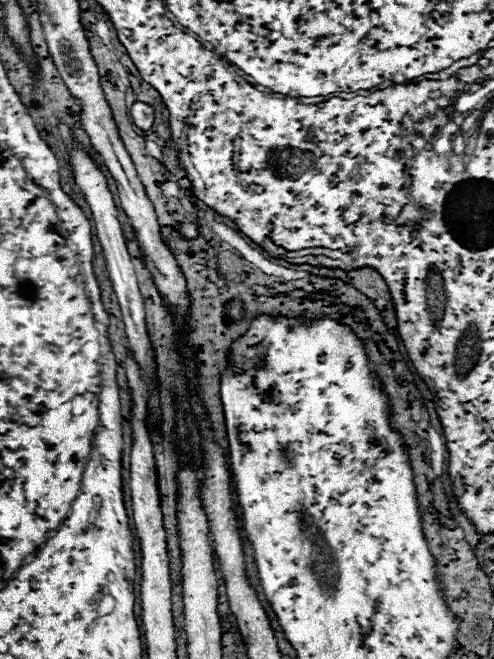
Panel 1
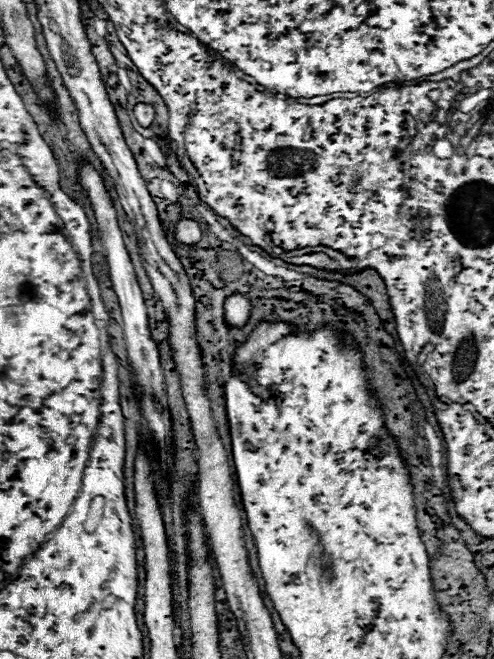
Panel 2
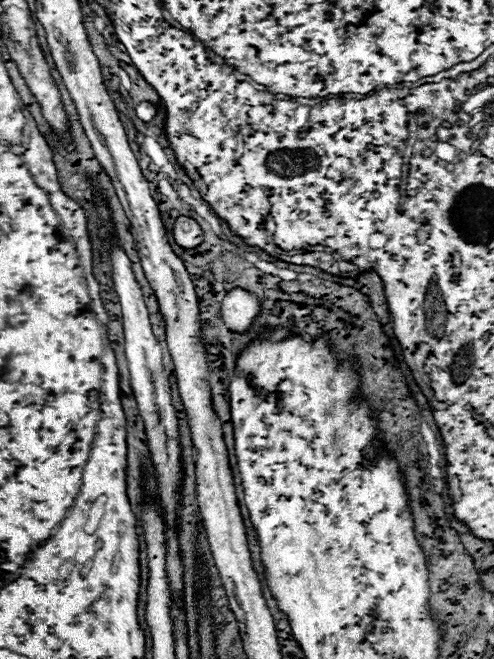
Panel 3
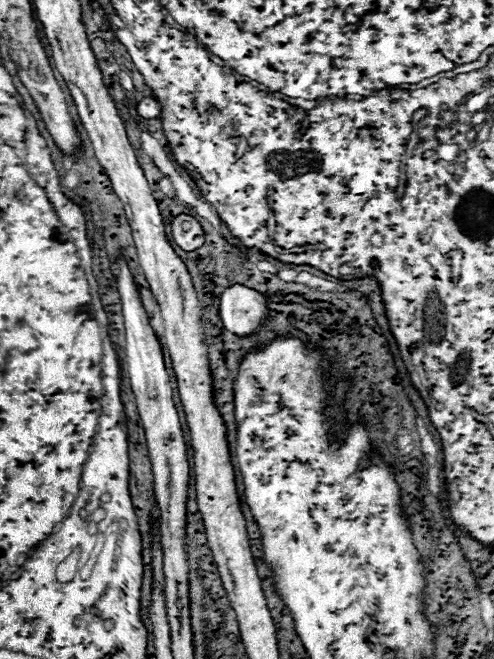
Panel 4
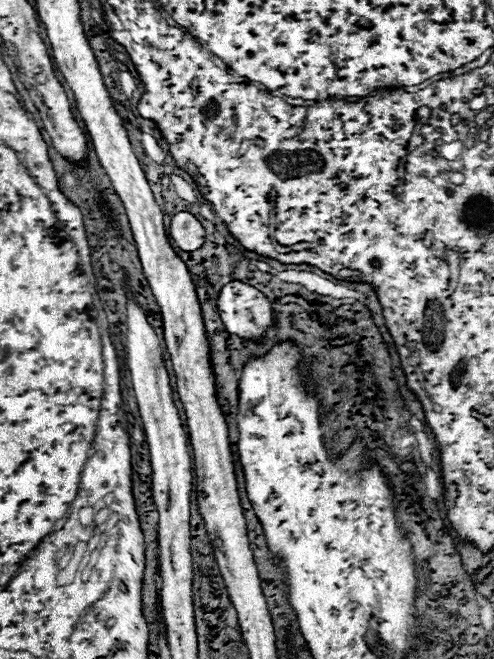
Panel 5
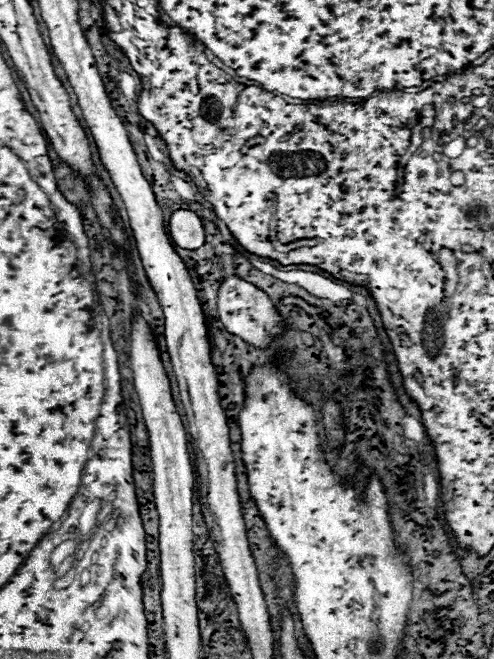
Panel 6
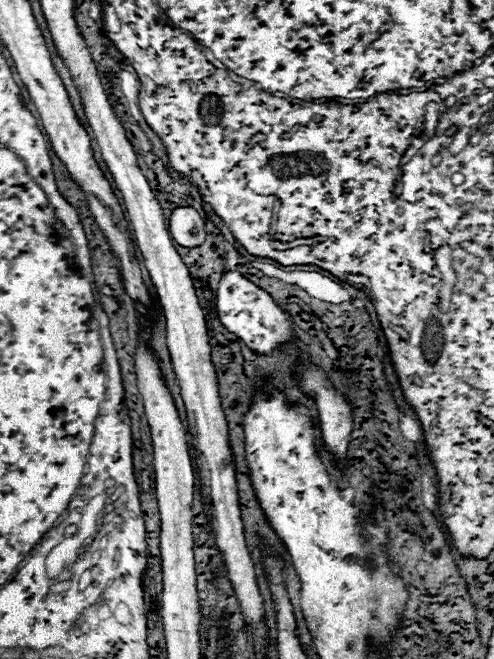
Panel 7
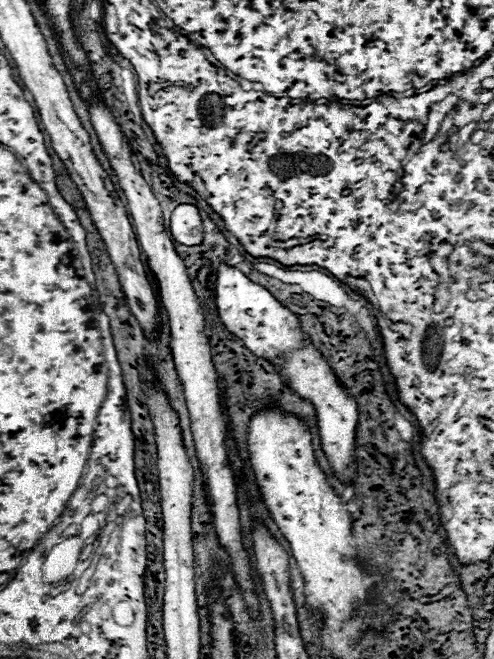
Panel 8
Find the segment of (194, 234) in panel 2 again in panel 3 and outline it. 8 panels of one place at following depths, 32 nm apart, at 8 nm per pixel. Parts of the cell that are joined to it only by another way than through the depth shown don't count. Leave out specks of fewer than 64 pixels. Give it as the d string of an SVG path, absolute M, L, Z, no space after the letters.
M178 216L172 226L172 234L174 234L176 244L186 250L200 246L204 240L204 232L202 232L200 224L190 216Z

